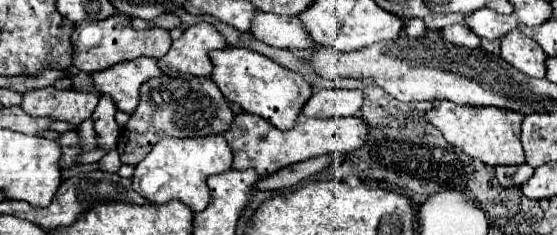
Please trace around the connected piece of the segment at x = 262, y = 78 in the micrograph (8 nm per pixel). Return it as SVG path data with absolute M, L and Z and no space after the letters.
M227 47L221 51L213 51L211 61L213 61L211 79L221 89L225 99L239 103L245 111L263 117L277 129L291 129L303 105L313 95L313 87L305 81L301 73L277 65L265 55L259 55L255 51Z

